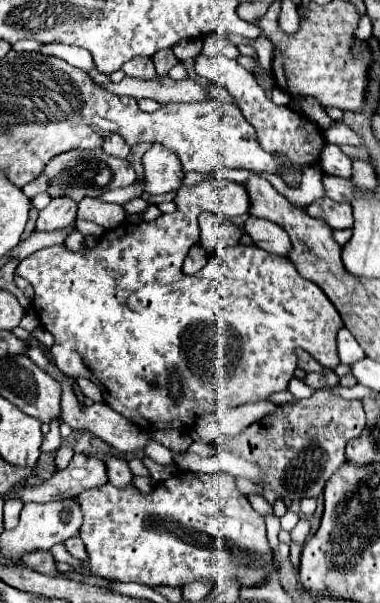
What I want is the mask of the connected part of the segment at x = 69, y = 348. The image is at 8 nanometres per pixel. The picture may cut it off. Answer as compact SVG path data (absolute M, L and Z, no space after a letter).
M208 179L200 185L194 187L186 187L182 185L176 193L176 211L170 215L160 215L158 219L150 221L150 223L122 223L120 227L108 231L102 235L102 239L98 241L98 245L94 249L82 249L82 251L68 251L62 245L54 245L54 247L46 247L40 249L36 253L32 253L30 257L26 257L24 261L20 261L20 265L16 267L16 271L20 273L20 277L28 279L36 291L34 295L34 307L36 313L40 317L40 323L44 329L48 329L56 343L50 349L54 355L54 361L58 365L58 369L70 377L88 377L90 381L98 381L98 387L104 393L104 401L116 409L118 413L122 413L128 421L140 425L140 419L148 421L148 427L154 429L160 423L170 425L170 427L188 427L194 425L200 417L214 413L216 407L220 405L242 405L248 401L262 401L268 399L270 393L276 391L286 391L288 381L294 375L296 369L296 355L294 355L294 347L299 347L310 353L322 367L326 369L334 369L340 359L338 359L338 351L336 351L336 333L344 327L342 325L342 317L338 315L336 307L330 303L330 299L324 295L324 291L314 285L312 281L304 279L292 265L292 261L288 257L280 257L274 253L268 253L264 249L256 249L256 247L230 247L230 249L222 249L214 255L210 255L208 263L204 265L204 269L200 269L194 275L184 275L182 273L182 263L190 251L190 247L196 243L198 239L198 215L204 211L230 211L230 215L244 215L248 213L248 193L240 183L232 183L232 181L220 181L220 179Z

